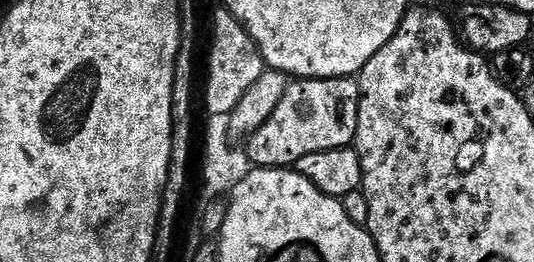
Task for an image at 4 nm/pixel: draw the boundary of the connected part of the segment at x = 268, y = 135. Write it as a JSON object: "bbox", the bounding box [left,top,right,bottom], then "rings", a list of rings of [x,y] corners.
{"bbox":[246,76,360,169],"rings":[[[355,76],[293,80],[274,115],[247,138],[246,152],[253,166],[283,169],[314,151],[347,149],[355,142],[359,114],[360,83]]]}

